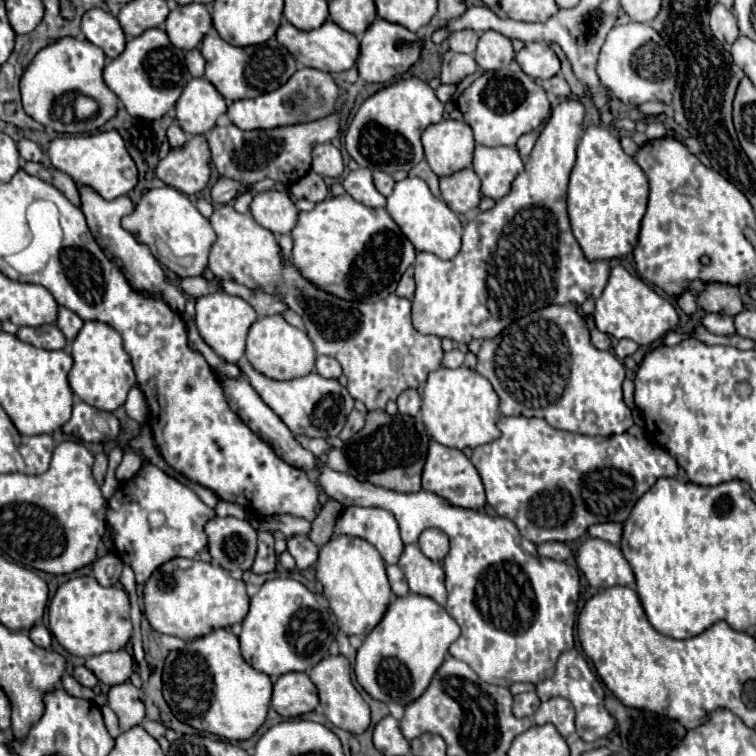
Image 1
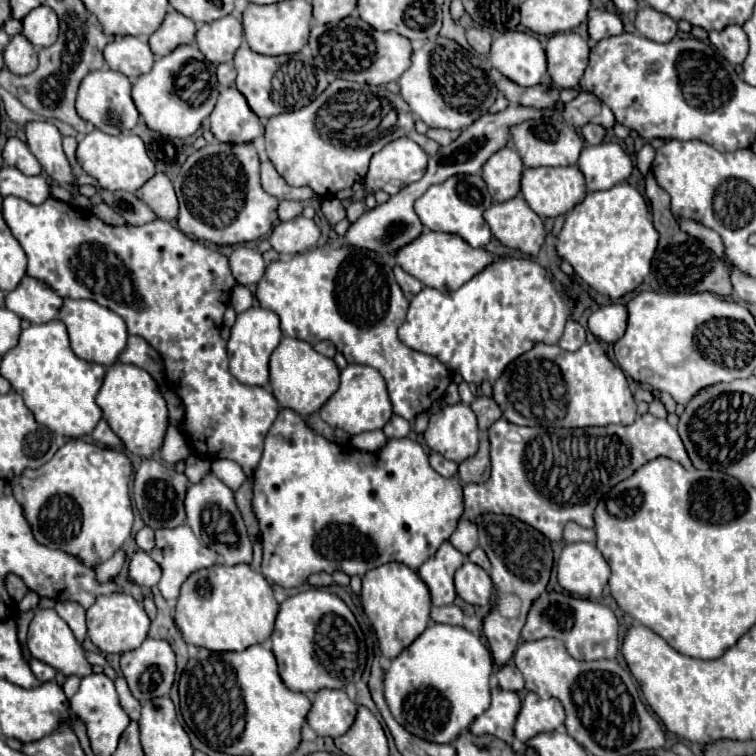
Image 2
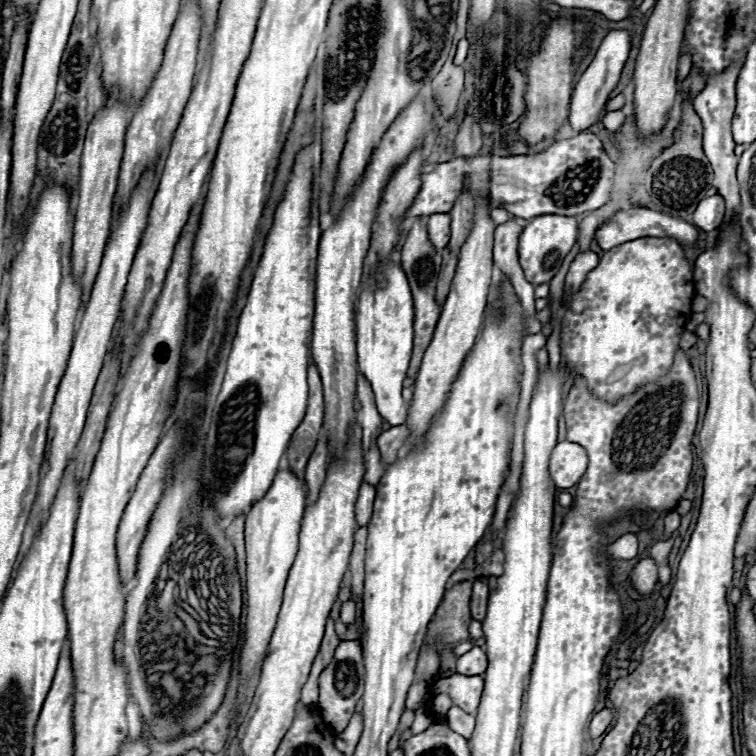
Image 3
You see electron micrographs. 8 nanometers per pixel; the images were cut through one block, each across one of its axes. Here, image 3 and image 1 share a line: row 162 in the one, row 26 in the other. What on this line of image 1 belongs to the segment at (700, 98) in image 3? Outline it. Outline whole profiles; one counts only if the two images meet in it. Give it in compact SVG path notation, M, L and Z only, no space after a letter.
M716 4L716 6L710 10L710 28L712 28L714 38L718 38L720 42L732 44L732 42L738 38L736 18L734 18L734 14L732 14L726 6L722 6L722 4Z

